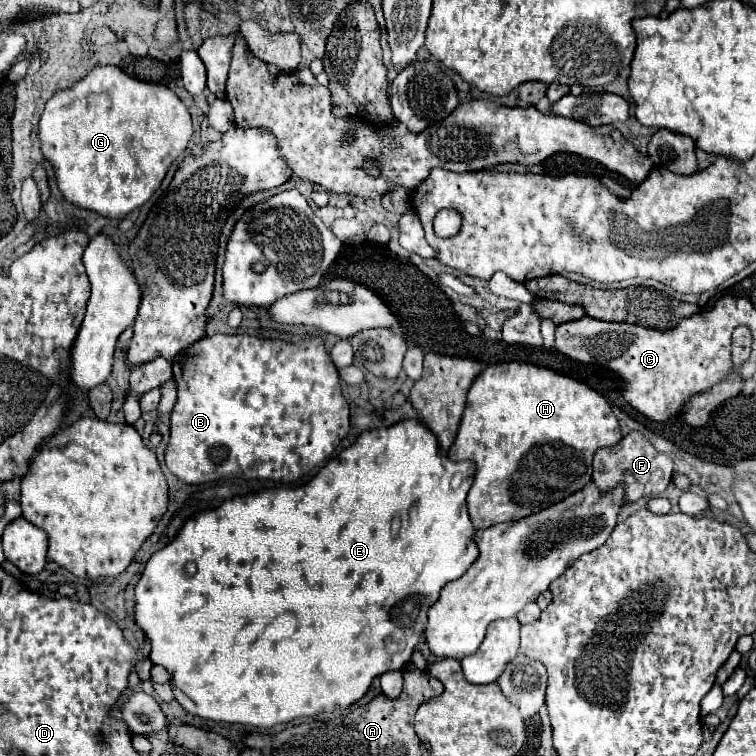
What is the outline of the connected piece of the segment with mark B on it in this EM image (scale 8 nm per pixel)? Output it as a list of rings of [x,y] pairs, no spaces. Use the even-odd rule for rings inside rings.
[[[245,333],[203,337],[175,357],[173,375],[177,379],[179,399],[171,413],[171,439],[169,439],[169,445],[165,451],[165,465],[183,483],[197,485],[197,483],[217,481],[217,479],[223,479],[229,475],[247,475],[249,479],[271,479],[271,481],[291,483],[291,481],[297,481],[299,477],[303,477],[305,473],[309,473],[321,461],[325,461],[335,451],[335,447],[341,443],[341,439],[349,433],[349,403],[341,393],[337,367],[333,365],[331,357],[325,349],[325,341],[321,337],[313,337],[303,343],[289,343],[289,341],[255,337],[255,335],[245,335]]]

